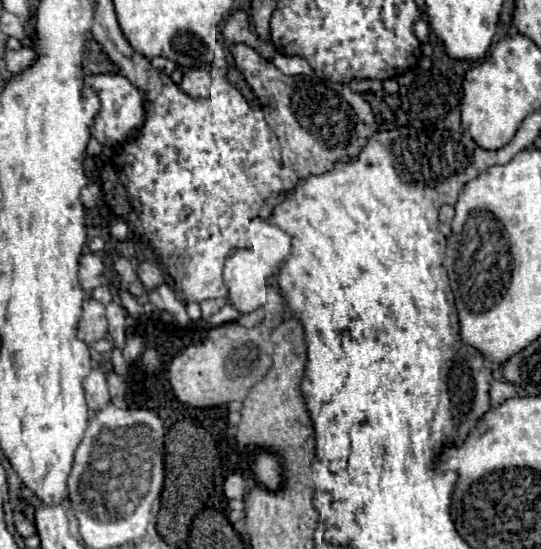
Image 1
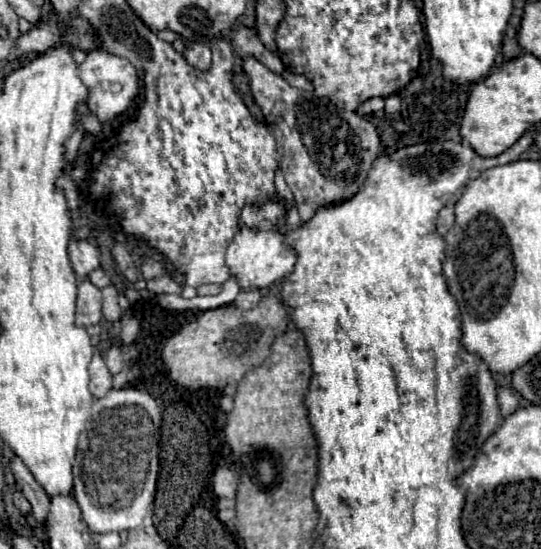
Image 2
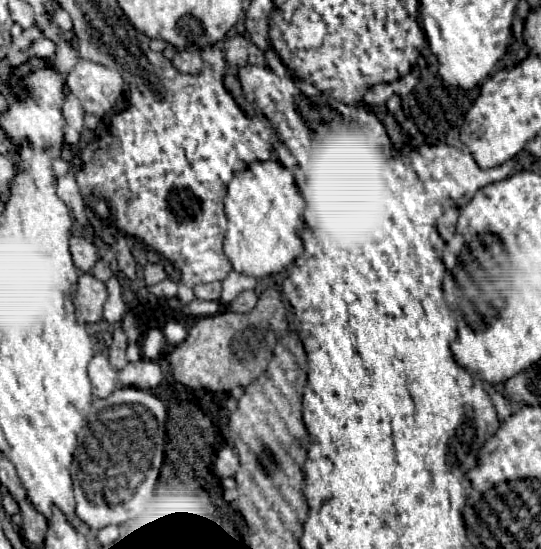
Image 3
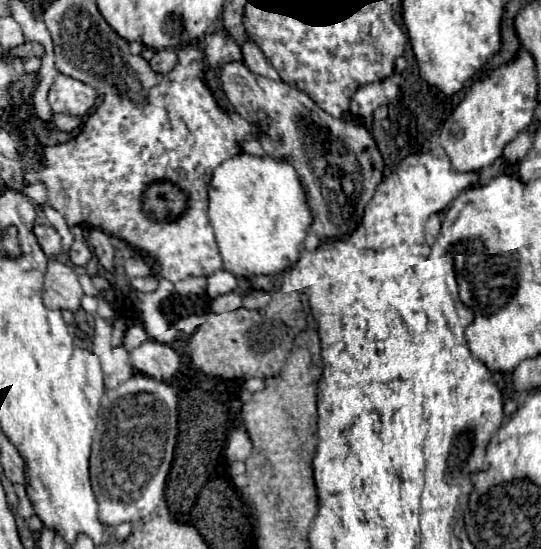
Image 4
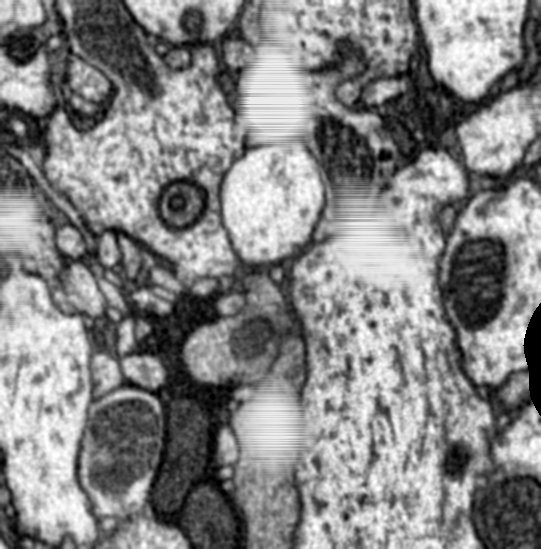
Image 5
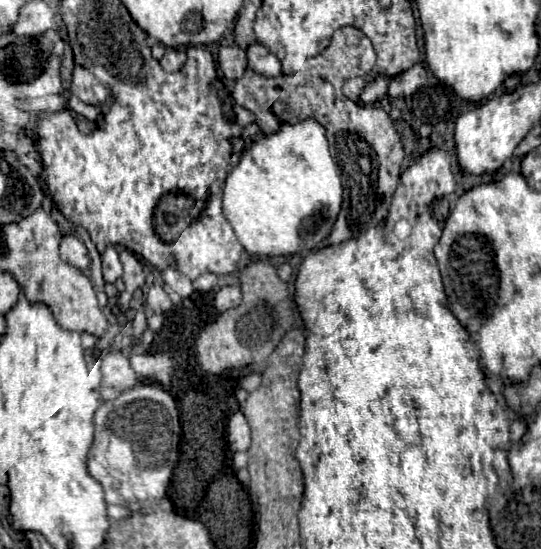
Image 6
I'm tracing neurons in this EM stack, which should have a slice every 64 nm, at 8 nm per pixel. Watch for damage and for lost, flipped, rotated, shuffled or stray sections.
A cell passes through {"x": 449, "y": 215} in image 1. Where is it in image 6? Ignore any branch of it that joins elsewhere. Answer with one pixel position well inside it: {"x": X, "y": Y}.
{"x": 441, "y": 210}

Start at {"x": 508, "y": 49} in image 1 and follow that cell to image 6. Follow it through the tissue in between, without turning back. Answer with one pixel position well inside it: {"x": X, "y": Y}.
{"x": 485, "y": 139}

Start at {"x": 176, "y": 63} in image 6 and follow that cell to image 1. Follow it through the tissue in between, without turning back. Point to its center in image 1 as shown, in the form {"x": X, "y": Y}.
{"x": 197, "y": 82}

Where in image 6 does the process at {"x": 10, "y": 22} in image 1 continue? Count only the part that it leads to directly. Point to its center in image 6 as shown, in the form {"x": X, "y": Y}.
{"x": 35, "y": 18}

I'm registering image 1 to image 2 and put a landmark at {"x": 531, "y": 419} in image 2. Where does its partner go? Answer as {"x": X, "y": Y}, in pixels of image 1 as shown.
{"x": 525, "y": 408}

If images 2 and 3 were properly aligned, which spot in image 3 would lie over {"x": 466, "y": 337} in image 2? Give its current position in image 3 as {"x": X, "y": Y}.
{"x": 461, "y": 344}

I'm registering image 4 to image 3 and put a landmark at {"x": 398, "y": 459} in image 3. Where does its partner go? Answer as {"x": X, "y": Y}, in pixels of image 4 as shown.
{"x": 405, "y": 455}

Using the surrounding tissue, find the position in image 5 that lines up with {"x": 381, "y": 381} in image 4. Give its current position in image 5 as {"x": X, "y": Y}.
{"x": 366, "y": 388}

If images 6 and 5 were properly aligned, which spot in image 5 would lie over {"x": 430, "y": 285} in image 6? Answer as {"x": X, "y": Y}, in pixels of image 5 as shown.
{"x": 428, "y": 294}

